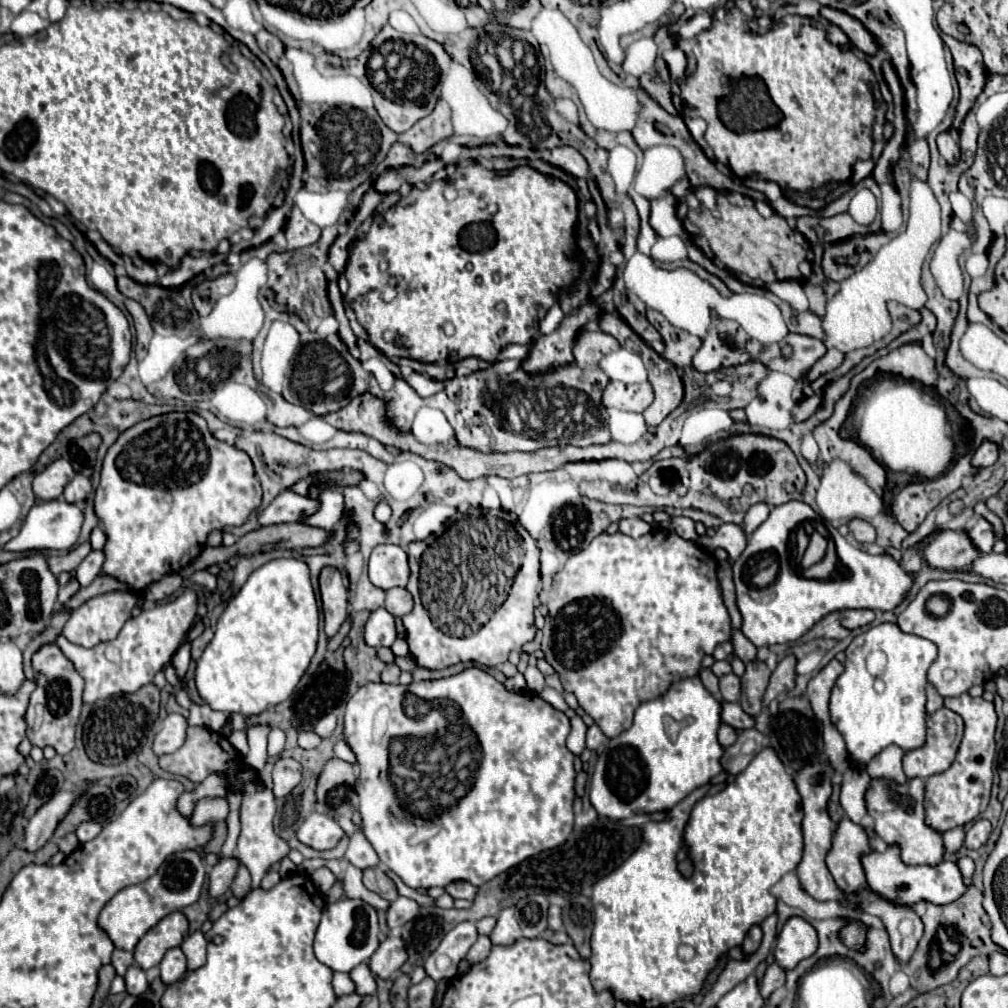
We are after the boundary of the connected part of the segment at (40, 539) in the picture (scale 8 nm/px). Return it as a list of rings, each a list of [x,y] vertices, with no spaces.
[[[53,499],[53,501],[45,501],[45,503],[37,503],[31,507],[19,535],[15,539],[11,539],[5,549],[7,551],[43,551],[43,549],[57,549],[57,551],[63,551],[63,549],[69,549],[77,537],[79,537],[79,529],[81,529],[81,523],[83,523],[83,513],[77,505],[71,505],[67,501],[59,501],[59,499]]]

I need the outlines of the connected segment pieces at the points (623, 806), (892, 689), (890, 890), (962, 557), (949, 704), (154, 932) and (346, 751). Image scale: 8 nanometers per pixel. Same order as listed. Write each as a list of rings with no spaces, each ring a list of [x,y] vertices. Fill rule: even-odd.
[[[699,679],[673,683],[667,695],[643,703],[635,711],[633,725],[613,737],[611,749],[597,759],[589,785],[589,799],[597,813],[609,819],[627,819],[637,813],[669,811],[691,791],[719,775],[719,759],[723,755],[723,747],[717,743],[717,729],[721,725],[719,713],[719,701],[707,693]],[[671,713],[691,719],[679,731],[675,741],[669,741],[663,727],[665,717]]]
[[[883,623],[855,637],[845,655],[845,673],[833,687],[829,711],[833,725],[845,737],[851,759],[857,765],[865,765],[891,743],[899,745],[905,751],[921,747],[925,743],[927,671],[937,657],[937,647],[923,637],[903,633],[895,623]],[[869,649],[881,649],[887,655],[889,665],[885,667],[881,677],[873,677],[865,669],[865,655],[869,653]],[[903,697],[907,697],[909,701],[903,703]]]
[[[895,845],[887,847],[883,855],[877,851],[865,855],[863,869],[865,869],[867,885],[871,887],[871,891],[877,895],[883,895],[885,899],[893,903],[915,903],[923,899],[929,903],[947,905],[957,901],[967,891],[967,885],[955,861],[949,861],[949,867],[911,867],[899,859],[899,847]]]
[[[943,531],[927,545],[923,557],[933,567],[957,571],[971,565],[975,557],[981,557],[981,553],[971,545],[967,531]]]
[[[963,693],[959,697],[945,697],[945,707],[961,715],[965,733],[955,761],[943,773],[925,779],[925,821],[937,833],[945,833],[955,827],[963,827],[975,821],[989,805],[993,783],[993,757],[995,757],[995,725],[997,713],[993,703],[983,697],[971,697]]]
[[[181,911],[169,913],[167,917],[163,917],[163,921],[159,921],[159,925],[149,929],[141,937],[141,941],[135,947],[135,963],[141,969],[159,965],[167,949],[179,947],[183,943],[183,939],[187,937],[187,929],[189,921]]]
[[[337,741],[337,743],[335,743],[335,757],[343,759],[343,761],[347,761],[347,763],[351,763],[351,765],[357,765],[355,755],[353,755],[353,751],[347,747],[345,741]]]

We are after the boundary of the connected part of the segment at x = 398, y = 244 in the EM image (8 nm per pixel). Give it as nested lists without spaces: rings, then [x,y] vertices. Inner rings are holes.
[[[471,163],[469,171],[465,171],[461,177],[457,177],[455,181],[435,181],[429,189],[421,191],[417,187],[413,187],[409,191],[407,197],[401,197],[401,201],[391,207],[385,215],[381,215],[381,223],[379,219],[371,223],[369,233],[365,239],[359,239],[351,245],[351,257],[345,269],[345,277],[349,281],[349,291],[345,295],[345,303],[355,311],[357,321],[365,327],[365,331],[369,333],[369,341],[387,357],[407,357],[407,359],[417,359],[423,363],[437,363],[437,361],[447,361],[447,363],[457,363],[463,361],[467,357],[477,357],[481,361],[493,363],[497,361],[499,353],[511,345],[511,343],[519,343],[519,345],[529,345],[533,343],[533,339],[540,334],[539,321],[544,318],[544,315],[553,306],[556,301],[555,295],[561,293],[561,289],[569,289],[579,277],[581,277],[581,255],[579,255],[579,247],[575,243],[575,227],[579,221],[579,201],[575,191],[563,183],[561,179],[555,177],[547,177],[527,165],[517,167],[509,173],[497,173],[497,171],[487,171],[483,165],[479,163]],[[445,185],[453,185],[457,191],[455,199],[445,199],[443,189]],[[491,207],[497,207],[495,213],[491,213]],[[387,263],[387,269],[383,269],[381,265]],[[385,277],[389,279],[397,279],[397,297],[391,303],[385,303],[379,297],[377,287],[381,287],[381,279]],[[385,331],[395,331],[397,339],[395,341],[385,341],[383,333]],[[405,335],[407,343],[401,345],[399,337]]]

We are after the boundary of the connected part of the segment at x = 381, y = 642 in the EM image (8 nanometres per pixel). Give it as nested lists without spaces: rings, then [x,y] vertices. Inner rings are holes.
[[[379,607],[369,615],[363,635],[369,647],[391,647],[393,641],[397,639],[393,615],[385,607]]]

